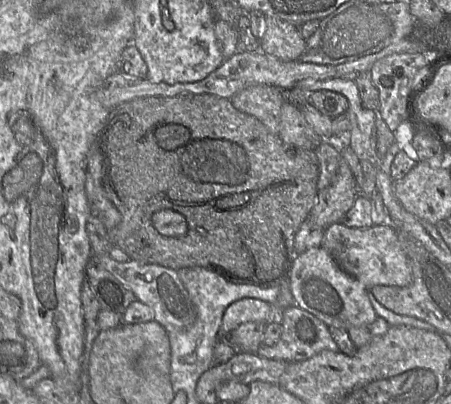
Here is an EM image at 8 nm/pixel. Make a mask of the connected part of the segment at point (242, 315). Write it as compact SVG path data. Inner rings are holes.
M242 298L231 303L225 310L222 323L218 331L218 341L228 336L238 325L245 322L273 321L275 307L257 298Z

